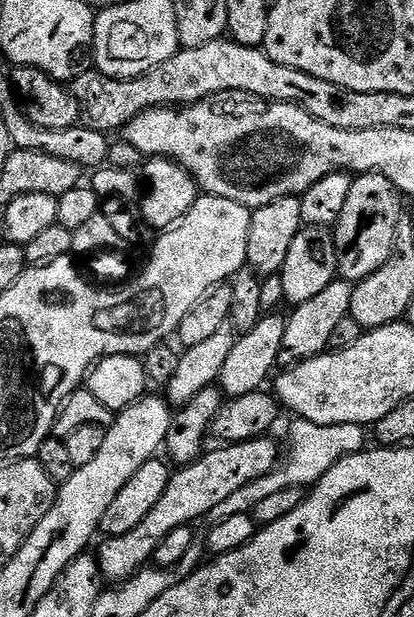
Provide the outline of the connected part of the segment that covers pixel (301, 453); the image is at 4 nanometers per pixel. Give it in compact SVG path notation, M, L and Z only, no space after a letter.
M296 420L291 429L289 447L285 449L285 456L281 467L276 468L263 478L251 482L243 489L239 489L232 496L221 501L216 508L211 509L206 516L210 524L222 522L223 520L243 513L250 514L262 498L270 494L279 493L281 489L291 487L307 487L318 483L321 476L333 467L339 459L347 455L353 455L365 446L364 426L349 425L315 425L313 422Z

